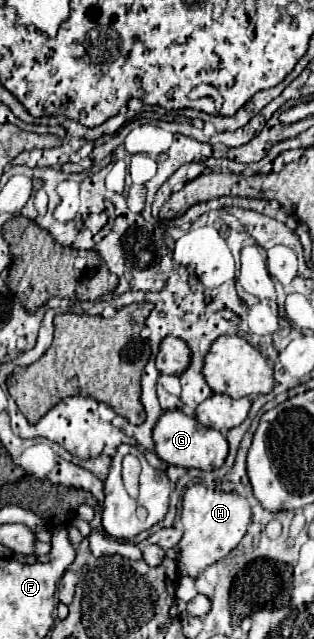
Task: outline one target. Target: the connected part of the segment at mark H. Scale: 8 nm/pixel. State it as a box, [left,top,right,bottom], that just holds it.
[178,484,252,576]

